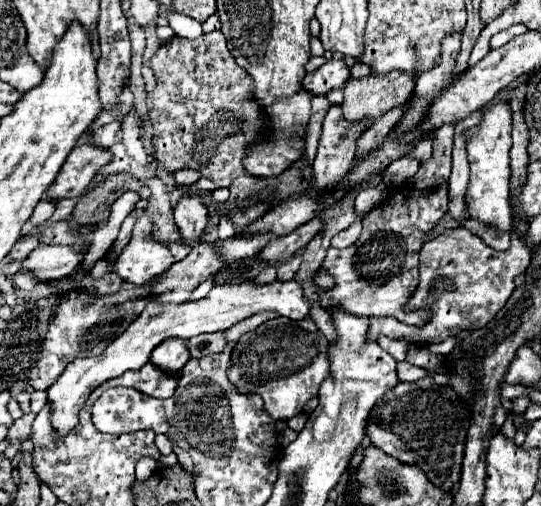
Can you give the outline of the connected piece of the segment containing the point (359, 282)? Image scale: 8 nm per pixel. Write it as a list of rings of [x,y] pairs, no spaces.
[[[442,184],[438,190],[406,188],[400,206],[388,206],[386,200],[364,214],[364,228],[354,246],[344,250],[328,248],[322,268],[336,278],[336,286],[328,292],[320,292],[316,288],[322,308],[338,306],[358,316],[392,316],[410,326],[424,326],[430,314],[406,314],[404,306],[418,286],[418,260],[426,234],[446,212],[448,184]]]

